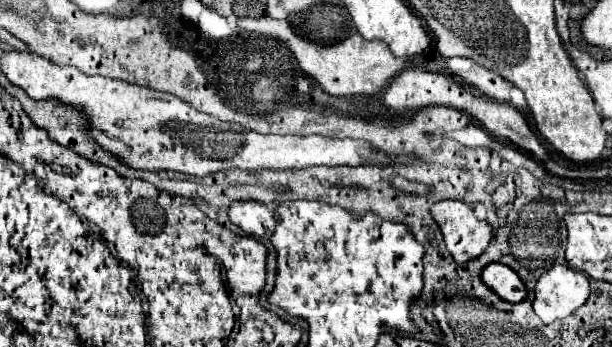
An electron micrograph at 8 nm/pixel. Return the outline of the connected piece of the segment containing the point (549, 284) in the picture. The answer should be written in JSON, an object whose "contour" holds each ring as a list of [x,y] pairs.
{"contour":[[[555,264],[535,284],[533,310],[545,324],[551,324],[561,316],[573,314],[577,306],[585,304],[587,296],[587,276],[571,266]]]}

